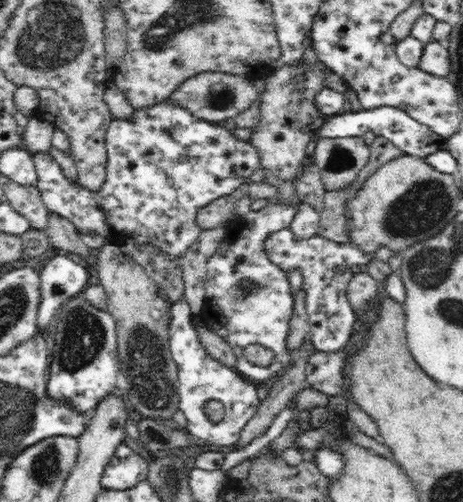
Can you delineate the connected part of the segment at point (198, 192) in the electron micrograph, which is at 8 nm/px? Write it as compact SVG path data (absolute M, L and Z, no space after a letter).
M169 101L136 109L132 119L112 120L105 149L106 178L95 193L70 181L51 153L33 155L39 176L37 188L47 209L75 223L77 232L95 231L105 239L135 239L179 257L199 235L195 211L221 195L233 193L259 165L253 145L237 141L227 129L199 121Z

